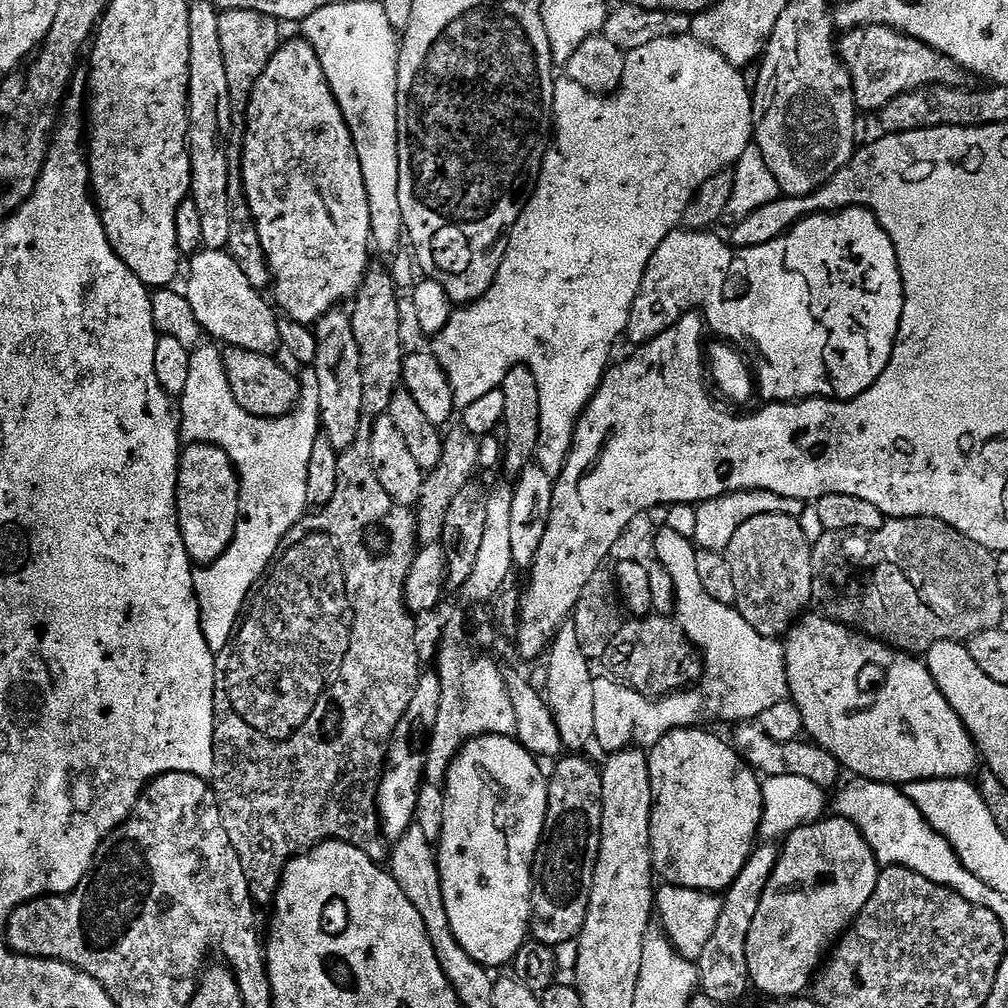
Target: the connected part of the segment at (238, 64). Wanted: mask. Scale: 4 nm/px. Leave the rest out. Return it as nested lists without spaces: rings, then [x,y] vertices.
[[[254,10],[220,12],[218,38],[222,38],[222,58],[226,66],[226,82],[232,91],[233,105],[247,105],[252,85],[258,82],[270,58],[280,49],[280,28],[281,25],[274,18],[258,14]]]

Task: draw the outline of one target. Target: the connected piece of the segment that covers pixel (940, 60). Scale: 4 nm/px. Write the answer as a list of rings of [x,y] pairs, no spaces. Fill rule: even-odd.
[[[866,26],[865,28],[847,29],[848,52],[841,51],[841,62],[847,66],[848,77],[852,80],[852,93],[856,96],[857,105],[864,106],[867,100],[880,96],[879,103],[886,105],[894,98],[898,98],[903,92],[913,92],[915,88],[925,88],[931,84],[945,84],[951,88],[964,88],[969,73],[964,71],[963,66],[955,64],[946,54],[934,50],[929,44],[923,44],[921,40],[915,40],[913,36],[905,36],[903,32],[895,32],[886,26]]]

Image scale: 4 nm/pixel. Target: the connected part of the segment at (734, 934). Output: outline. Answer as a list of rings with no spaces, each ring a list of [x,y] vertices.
[[[760,842],[753,847],[746,866],[742,866],[736,881],[723,893],[718,924],[710,937],[710,942],[703,947],[698,961],[700,988],[703,995],[714,998],[714,1002],[718,1002],[721,1006],[728,1006],[750,992],[746,942],[750,934],[752,919],[758,912],[758,902],[762,898],[765,886],[772,879],[772,872],[776,869],[778,859],[777,845],[772,842],[767,843]]]

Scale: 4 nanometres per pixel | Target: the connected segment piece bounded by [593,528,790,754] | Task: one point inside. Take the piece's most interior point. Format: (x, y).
(744, 673)

